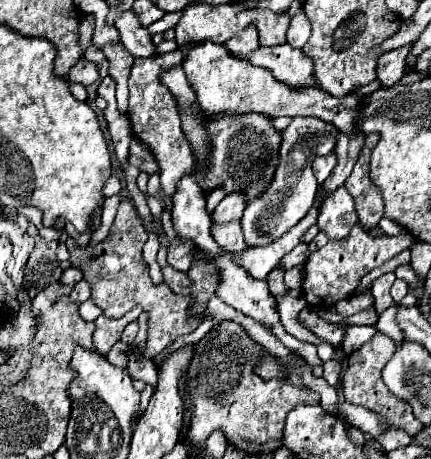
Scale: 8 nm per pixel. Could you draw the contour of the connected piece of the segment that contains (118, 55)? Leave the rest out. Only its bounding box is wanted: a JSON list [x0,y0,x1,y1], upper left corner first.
[103,42,135,114]

